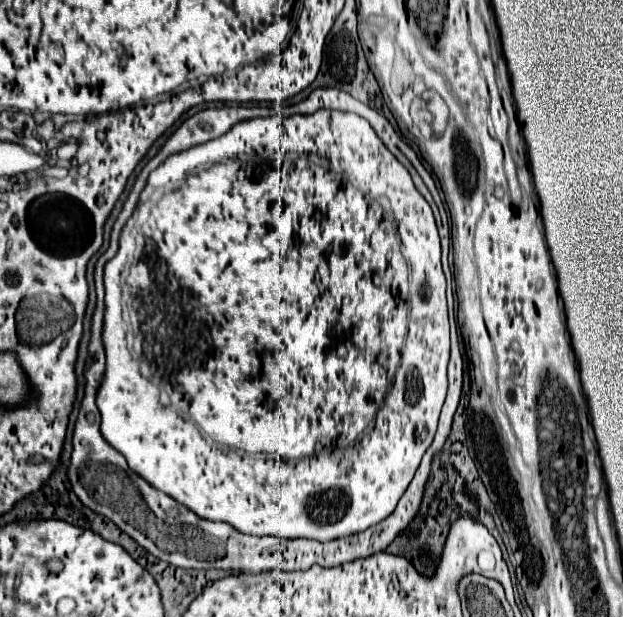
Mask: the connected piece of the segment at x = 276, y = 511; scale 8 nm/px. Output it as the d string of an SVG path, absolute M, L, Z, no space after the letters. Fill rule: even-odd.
M319 109L319 111L317 111L317 113L313 113L313 115L293 115L293 117L287 117L287 119L281 119L281 117L265 117L265 119L251 119L251 121L243 121L243 123L239 123L239 125L235 125L235 129L229 129L229 133L225 133L225 135L223 135L223 137L219 137L219 139L215 139L215 141L211 141L211 143L207 143L207 145L199 145L199 147L197 147L197 149L195 149L195 153L193 153L193 155L191 155L191 159L187 159L187 157L185 157L185 159L183 159L183 153L179 153L179 155L171 155L171 156L169 156L169 157L168 157L168 158L167 158L167 159L166 159L166 160L165 160L165 161L164 161L164 162L163 162L163 163L162 163L162 164L161 164L161 165L160 165L160 166L159 166L159 167L158 167L158 168L157 168L157 169L155 169L155 170L154 170L154 171L153 171L153 172L151 172L151 174L150 174L150 175L149 175L149 177L148 177L148 180L147 180L147 187L145 187L145 191L143 191L143 193L141 193L141 201L139 201L139 207L137 207L137 209L135 209L135 215L132 215L132 216L131 216L131 218L130 218L130 219L129 219L129 220L128 220L128 221L127 221L127 223L126 223L126 225L125 225L125 227L124 227L124 228L123 228L123 230L122 230L122 232L121 232L121 235L120 235L120 240L119 240L119 249L118 249L118 252L117 252L117 254L116 254L116 255L115 255L115 257L113 257L113 258L112 258L112 259L111 259L111 260L109 260L109 261L108 261L108 262L107 262L107 263L106 263L106 264L105 264L105 267L104 267L104 287L105 287L105 312L104 312L104 327L103 327L103 344L104 344L104 345L105 345L105 348L104 348L104 349L105 349L105 351L107 351L107 371L105 371L105 377L103 377L103 383L101 383L101 387L99 387L99 393L97 393L97 407L99 407L99 411L101 411L101 433L103 433L103 437L105 437L105 439L107 439L107 441L109 441L109 443L111 443L111 445L113 445L113 447L115 447L115 449L119 449L119 451L121 451L121 453L123 453L123 455L125 455L125 459L127 459L127 463L129 463L129 465L131 465L131 469L133 469L133 471L135 471L135 473L139 473L139 475L141 475L141 477L143 477L143 479L147 479L147 481L151 481L151 485L155 485L155 487L157 487L157 489L163 489L163 491L165 491L165 493L171 493L171 497L175 497L175 499L177 499L177 501L183 501L183 503L185 503L185 505L187 505L187 507L189 507L189 509L191 509L191 511L193 511L193 513L197 513L197 515L199 515L199 517L203 517L203 519L209 519L209 521L227 521L227 523L231 523L231 525L235 525L235 529L239 529L239 531L243 531L243 533L255 533L255 535L275 535L275 537L283 537L283 539L295 539L295 537L313 537L313 539L315 539L315 541L331 541L331 539L333 539L333 537L345 537L345 535L351 535L351 533L359 533L359 531L365 531L365 529L367 529L367 527L371 527L371 525L375 525L375 523L379 523L379 521L383 521L383 519L385 519L385 517L389 517L389 513L391 513L391 511L393 511L393 509L395 509L395 505L397 505L397 501L399 501L399 497L401 497L401 495L403 495L403 491L405 491L405 489L407 489L407 485L409 485L409 481L411 481L411 477L413 477L413 475L415 475L415 469L417 469L417 467L419 467L419 463L421 463L421 457L423 457L423 453L425 453L425 449L427 449L427 447L429 447L429 445L431 445L431 441L433 441L433 435L435 435L435 431L437 431L437 419L439 419L439 413L441 413L441 407L443 407L443 401L445 401L445 393L447 393L447 361L449 361L449 321L447 321L447 299L445 299L445 275L443 275L443 271L441 271L441 245L439 245L439 233L437 233L437 225L435 225L435 219L433 219L433 211L432 211L432 209L431 209L431 207L430 207L430 205L429 205L429 203L428 203L428 202L427 202L427 201L425 201L425 199L423 199L423 195L421 195L421 193L419 193L419 191L417 191L417 189L415 189L415 185L413 185L413 181L411 181L411 175L410 175L410 174L409 174L409 171L408 171L408 170L407 170L407 169L405 169L405 167L403 167L403 165L401 165L401 163L399 163L399 161L397 161L397 159L395 159L395 157L393 157L393 153L391 153L391 151L389 151L389 149L387 149L387 147L385 147L385 145L383 145L383 141L379 141L379 137L377 137L377 135L375 135L375 131L373 131L373 129L371 129L371 125L367 125L367 121L363 121L363 117L359 117L359 115L353 115L353 113L339 113L339 111L325 111L325 109ZM345 163L348 163L348 165L349 165L349 164L351 164L351 169L352 169L352 164L353 164L353 165L354 165L354 167L355 167L355 166L356 166L356 171L352 171L352 170L351 170L351 181L355 181L355 185L359 185L359 189L363 189L363 191L359 191L359 189L355 189L355 187L353 187L353 185L351 185L351 183L345 183L345 181L343 181L343 177L341 177L341 175L339 175L339 173L337 173L337 169L343 169L343 175L347 175L347 173L345 173ZM155 191L167 191L167 261L163 261L163 257L155 257L155 245L147 245L147 237L145 237L145 233L143 233L143 225L145 225L145 222L146 222L146 221L147 221L147 219L149 219L149 213L151 213L151 207L153 207L153 205L155 205L155 203L157 203L157 201L159 201L159 197L158 197L158 195L157 195L157 193L156 193L156 194L155 194ZM136 242L137 242L137 245L141 245L141 243L145 243L145 247L143 247L143 257L141 257L141 259L139 259L139 263L143 263L143 269L147 269L147 273L139 273L139 275L137 275L137 273L133 273L133 277L129 277L129 281L127 281L127 283L129 283L129 301L124 301L124 299L125 299L125 298L123 298L123 295L122 295L122 293L123 293L123 283L125 283L125 282L126 282L126 278L127 278L127 276L128 276L128 275L129 275L129 272L130 272L130 267L131 267L131 266L132 266L132 265L133 265L133 264L134 264L134 263L136 263L136 262L137 262L137 256L138 256L138 255L137 255L137 252L136 252L136 250L137 250L137 245L136 245ZM407 275L409 275L409 305L405 305L405 295L407 295ZM401 363L403 363L403 381L401 381L401 379L397 379L397 387L391 387L391 389L393 389L393 391L389 391L389 393L387 393L387 389L389 389L389 387L387 387L387 383L395 383L395 369L399 369L399 367L401 367ZM345 441L347 441L347 443L351 443L351 441L357 441L357 443L355 443L355 445L357 445L357 447L353 447L353 449L347 449L347 447L345 447Z

